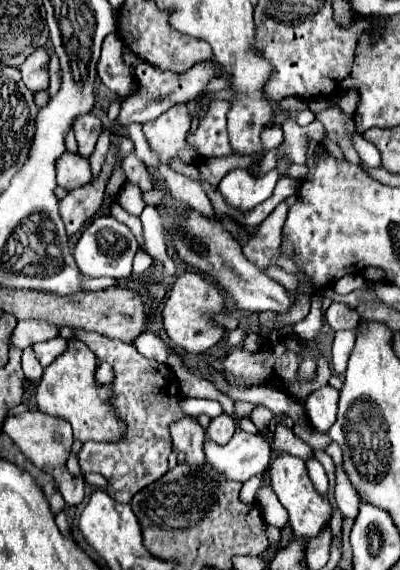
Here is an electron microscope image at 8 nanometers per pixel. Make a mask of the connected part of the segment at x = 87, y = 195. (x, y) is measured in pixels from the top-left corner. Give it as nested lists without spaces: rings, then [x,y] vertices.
[[[111,144],[109,152],[105,156],[105,164],[101,168],[101,176],[97,176],[89,186],[85,184],[77,190],[67,192],[67,196],[59,202],[61,218],[65,222],[69,236],[79,232],[85,226],[85,222],[89,222],[101,210],[103,200],[105,200],[105,186],[107,186],[107,180],[113,172],[115,164],[117,164],[117,148],[115,148],[115,144]]]

